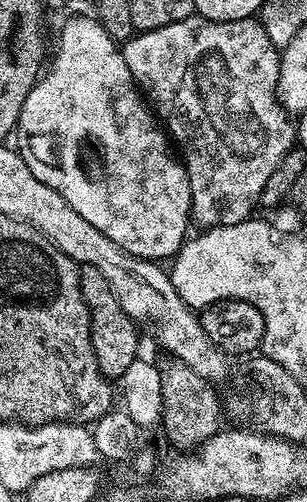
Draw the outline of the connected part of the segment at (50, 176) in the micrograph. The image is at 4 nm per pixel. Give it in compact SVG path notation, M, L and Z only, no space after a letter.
M70 18L63 24L58 34L58 51L53 51L48 69L28 92L24 108L20 108L17 138L16 149L32 176L64 196L66 203L76 208L92 228L100 228L112 244L132 256L151 260L173 259L182 249L188 237L186 229L192 226L186 168L176 157L165 129L140 93L132 72L128 72L119 43L104 32L97 18Z

